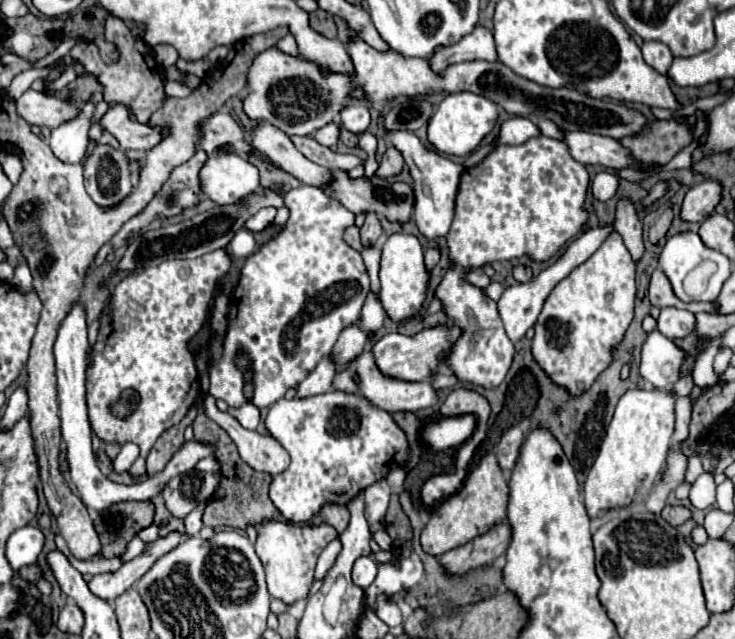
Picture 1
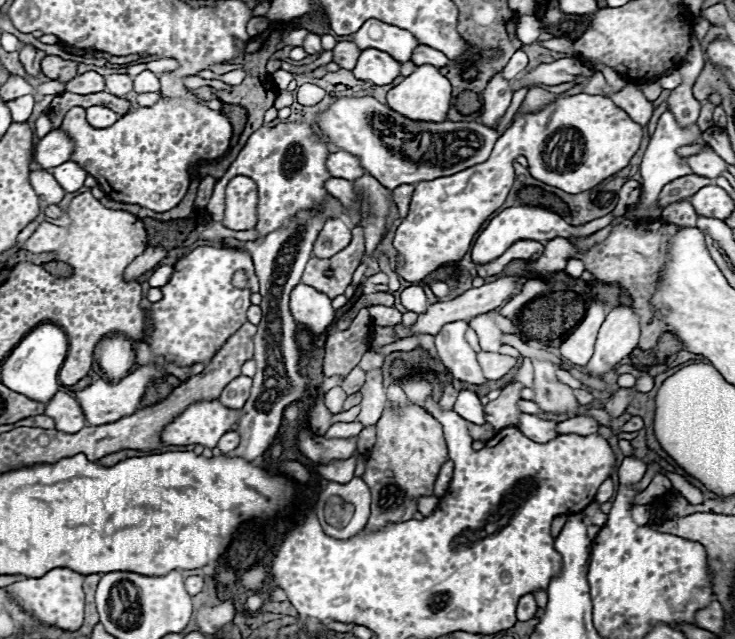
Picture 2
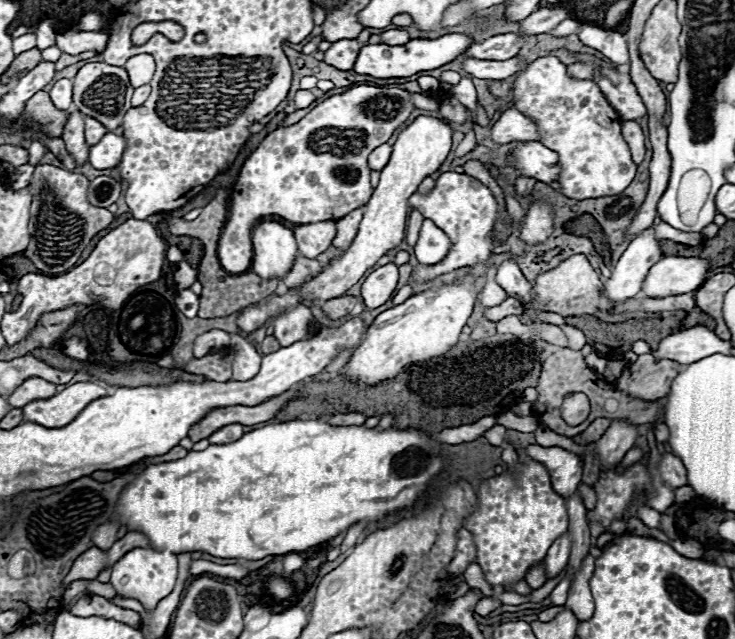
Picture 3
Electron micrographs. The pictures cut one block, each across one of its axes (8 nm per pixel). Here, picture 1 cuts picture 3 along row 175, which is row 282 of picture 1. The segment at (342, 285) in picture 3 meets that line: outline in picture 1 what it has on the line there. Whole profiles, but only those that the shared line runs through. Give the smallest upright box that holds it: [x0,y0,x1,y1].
[380,232,432,324]

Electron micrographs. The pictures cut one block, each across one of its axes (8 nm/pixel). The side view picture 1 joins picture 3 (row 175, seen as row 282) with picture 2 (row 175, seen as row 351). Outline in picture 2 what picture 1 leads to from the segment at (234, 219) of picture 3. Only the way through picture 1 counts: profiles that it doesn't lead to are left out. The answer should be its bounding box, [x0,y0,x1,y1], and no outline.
[206,122,332,242]

